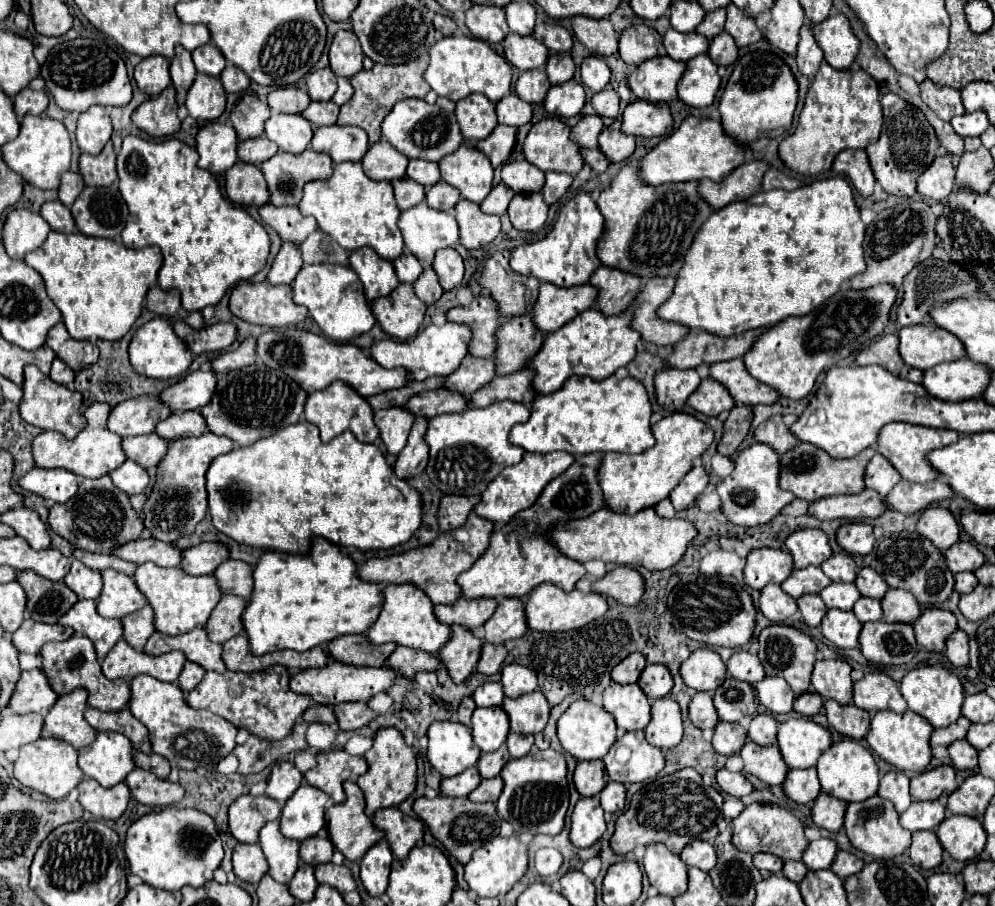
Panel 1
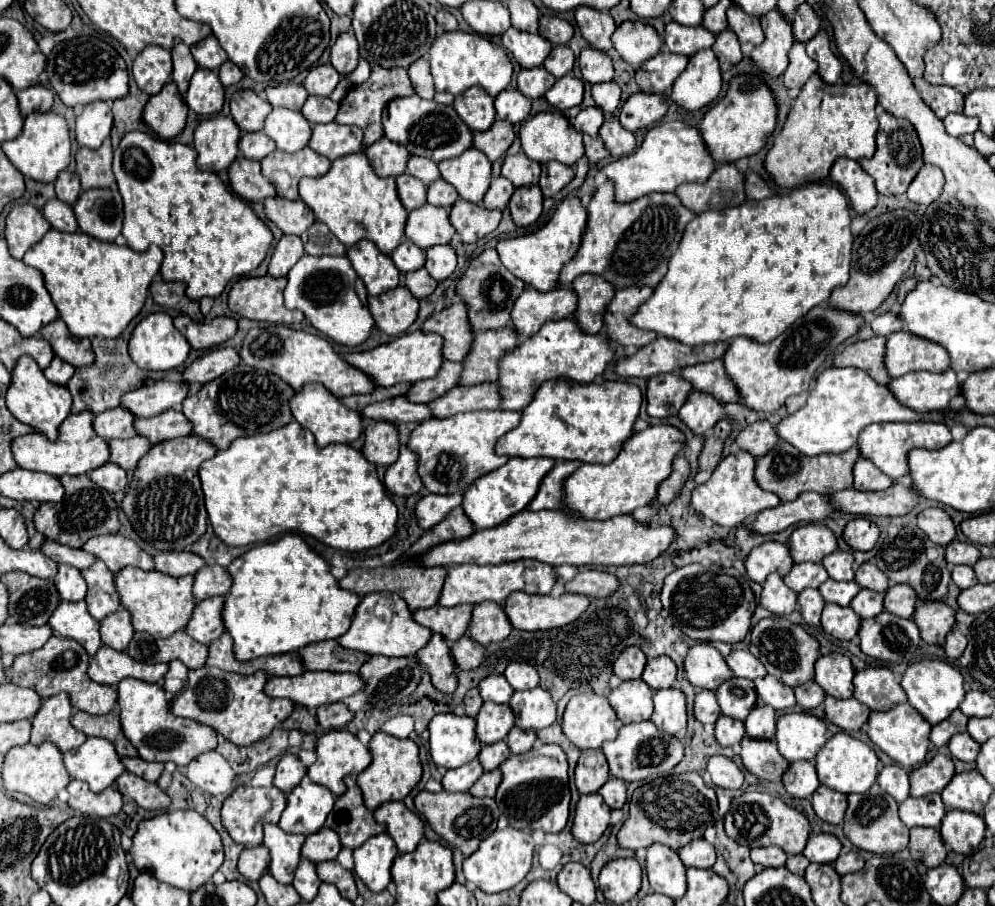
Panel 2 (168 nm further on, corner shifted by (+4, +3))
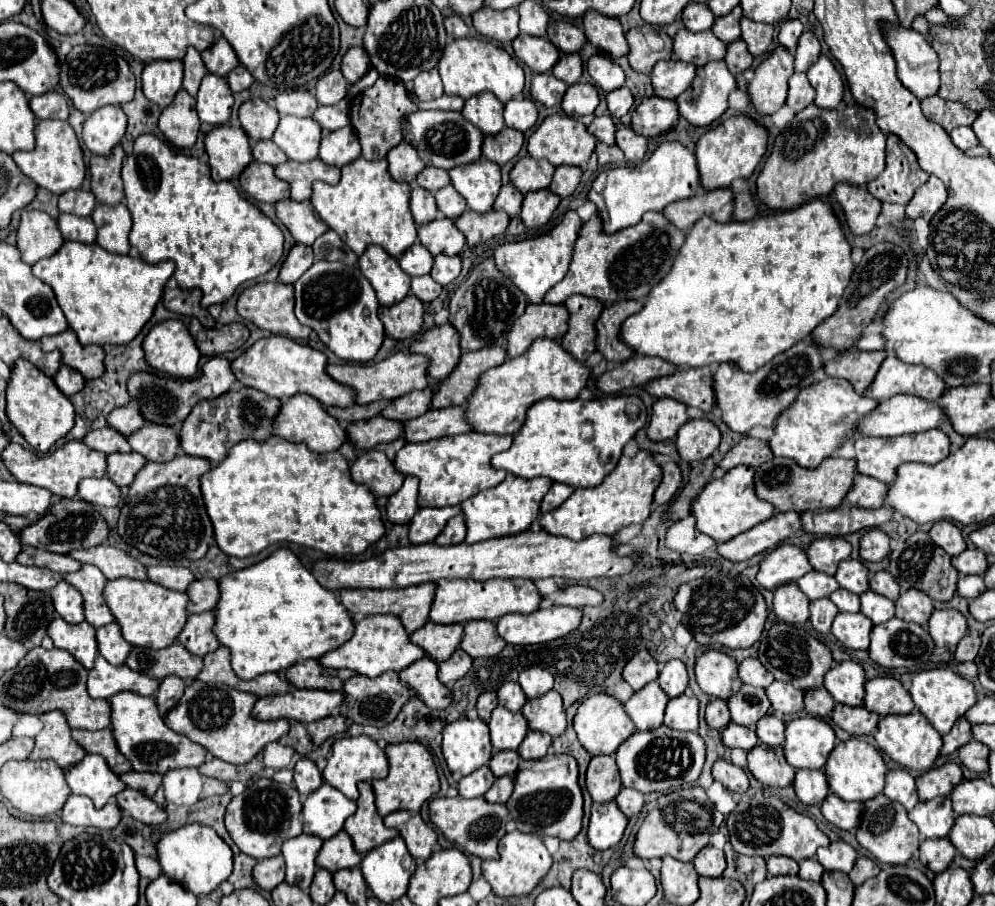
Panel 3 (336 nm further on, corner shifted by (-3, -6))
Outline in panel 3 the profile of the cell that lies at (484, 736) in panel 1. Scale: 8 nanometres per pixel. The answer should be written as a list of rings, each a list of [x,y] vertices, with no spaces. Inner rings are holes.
[[[497,706],[489,720],[493,750],[517,750],[523,738],[529,732],[527,720],[521,712],[511,712],[503,706]]]

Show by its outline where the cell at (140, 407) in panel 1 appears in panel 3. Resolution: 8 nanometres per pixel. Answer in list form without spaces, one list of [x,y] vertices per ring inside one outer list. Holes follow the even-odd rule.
[[[99,428],[85,434],[83,444],[87,444],[91,450],[111,454],[111,452],[131,452],[131,446],[127,444],[127,438],[121,436],[113,428]]]

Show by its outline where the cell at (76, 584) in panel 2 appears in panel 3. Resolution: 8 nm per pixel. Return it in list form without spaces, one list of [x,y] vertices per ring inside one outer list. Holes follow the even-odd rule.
[[[57,582],[57,586],[49,592],[55,612],[69,624],[79,624],[83,622],[83,598],[81,594],[73,588],[67,586],[67,582]]]

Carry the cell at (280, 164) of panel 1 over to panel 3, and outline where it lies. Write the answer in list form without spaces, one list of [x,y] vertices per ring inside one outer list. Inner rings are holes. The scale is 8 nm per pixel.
[[[319,158],[299,164],[293,160],[287,160],[285,164],[275,166],[277,178],[289,182],[291,186],[291,198],[293,200],[307,200],[311,196],[311,186],[315,180],[327,182],[327,184],[337,184],[341,178],[341,170],[335,166],[329,166],[321,162]]]

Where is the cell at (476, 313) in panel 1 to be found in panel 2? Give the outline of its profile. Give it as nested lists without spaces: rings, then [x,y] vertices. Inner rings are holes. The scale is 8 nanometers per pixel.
[[[464,301],[454,303],[438,313],[432,313],[426,323],[424,331],[434,331],[444,337],[444,359],[462,361],[472,349],[472,325],[468,325],[468,305]]]

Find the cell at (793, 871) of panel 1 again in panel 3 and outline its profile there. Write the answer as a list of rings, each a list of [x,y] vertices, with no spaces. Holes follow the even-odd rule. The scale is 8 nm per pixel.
[[[809,858],[809,860],[803,860],[799,862],[799,876],[803,880],[813,880],[813,882],[819,882],[821,876],[823,876],[825,868],[817,862],[817,858]]]

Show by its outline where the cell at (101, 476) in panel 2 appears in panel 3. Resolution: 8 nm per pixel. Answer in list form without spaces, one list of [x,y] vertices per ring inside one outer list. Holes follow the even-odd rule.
[[[105,476],[105,478],[85,478],[79,482],[79,500],[97,504],[97,506],[117,506],[119,502],[119,488]]]

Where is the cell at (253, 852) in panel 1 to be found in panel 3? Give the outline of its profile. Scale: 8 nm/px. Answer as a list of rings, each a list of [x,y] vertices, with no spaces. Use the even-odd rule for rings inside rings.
[[[273,856],[269,860],[259,860],[253,868],[253,878],[261,890],[273,890],[285,880],[283,856]]]

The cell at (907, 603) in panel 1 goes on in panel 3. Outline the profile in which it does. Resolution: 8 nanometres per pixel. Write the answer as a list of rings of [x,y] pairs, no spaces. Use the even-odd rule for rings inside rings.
[[[915,588],[903,592],[895,604],[897,604],[895,616],[899,616],[901,620],[907,620],[907,622],[921,624],[921,626],[925,626],[929,622],[929,616],[933,612],[933,600]]]

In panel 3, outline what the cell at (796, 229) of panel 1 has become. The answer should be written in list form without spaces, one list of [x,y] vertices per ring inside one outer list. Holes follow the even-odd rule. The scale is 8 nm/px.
[[[813,200],[813,202],[807,202],[807,204],[797,206],[793,210],[779,212],[775,216],[761,216],[761,218],[755,218],[755,220],[749,220],[749,222],[731,220],[731,222],[719,224],[719,222],[713,222],[711,218],[703,216],[689,230],[689,234],[685,238],[685,244],[681,246],[681,250],[677,254],[677,258],[673,262],[673,268],[667,274],[667,278],[663,278],[663,282],[659,282],[659,286],[655,286],[655,290],[651,290],[651,294],[647,296],[647,302],[643,304],[643,308],[623,322],[619,336],[621,336],[621,340],[625,344],[631,346],[633,352],[647,354],[647,356],[657,356],[657,358],[663,358],[665,362],[671,362],[675,366],[699,368],[699,366],[711,366],[711,364],[727,362],[727,364],[733,364],[735,368],[739,368],[743,372],[755,372],[763,364],[773,360],[777,354],[789,350],[793,344],[807,338],[813,332],[815,326],[819,326],[825,318],[829,318],[837,310],[839,300],[843,296],[843,290],[851,280],[851,272],[853,272],[851,246],[845,240],[843,228],[841,228],[837,216],[833,214],[831,206],[821,202],[821,200]]]

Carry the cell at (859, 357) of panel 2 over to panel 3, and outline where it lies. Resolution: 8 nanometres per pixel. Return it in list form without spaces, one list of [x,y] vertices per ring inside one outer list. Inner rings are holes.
[[[877,350],[877,352],[841,352],[835,360],[827,360],[823,364],[825,372],[829,376],[837,376],[837,378],[845,378],[847,382],[851,382],[851,386],[863,394],[865,388],[873,382],[881,362],[885,360],[887,352],[885,350]]]

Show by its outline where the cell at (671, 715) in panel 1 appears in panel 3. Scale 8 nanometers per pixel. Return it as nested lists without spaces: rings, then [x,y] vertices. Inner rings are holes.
[[[685,692],[667,704],[665,724],[675,730],[691,730],[697,732],[699,728],[699,700]]]

